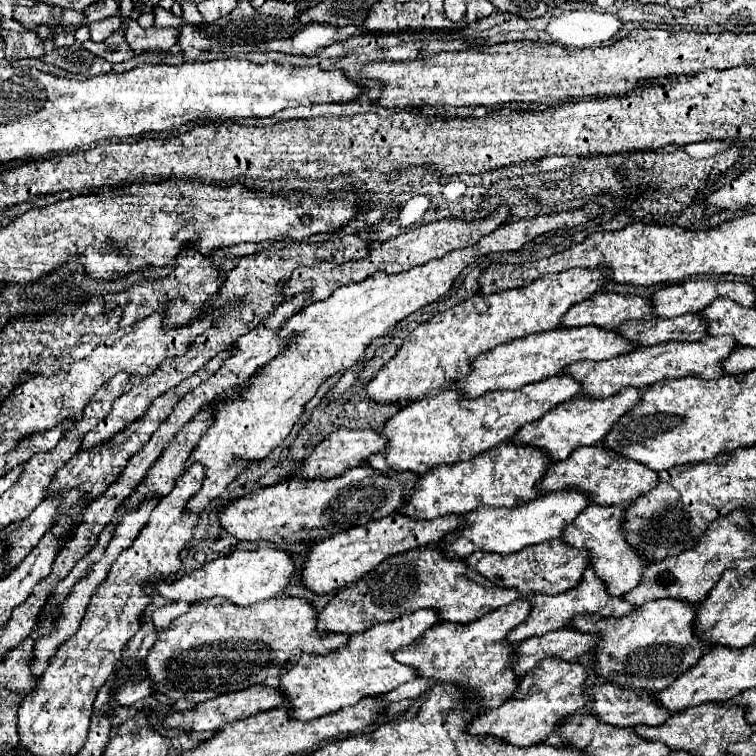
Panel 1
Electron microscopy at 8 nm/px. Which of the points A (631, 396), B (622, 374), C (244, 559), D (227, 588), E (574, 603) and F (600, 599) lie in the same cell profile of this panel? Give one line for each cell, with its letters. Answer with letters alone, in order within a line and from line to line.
A
B
C D
E F

